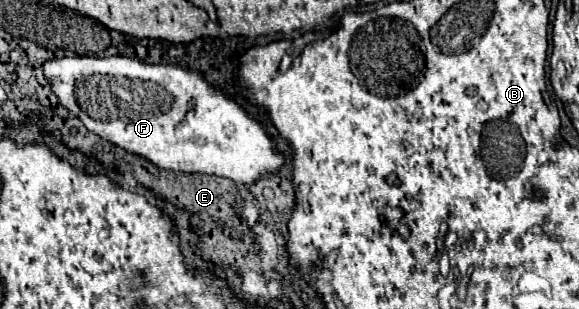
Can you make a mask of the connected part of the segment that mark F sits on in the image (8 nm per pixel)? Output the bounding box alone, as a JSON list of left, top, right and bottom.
[42,56,284,184]

